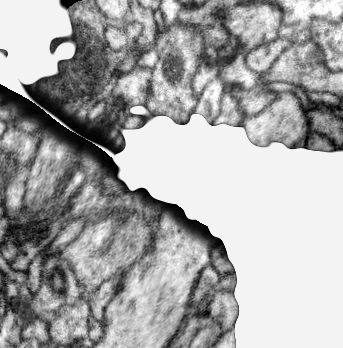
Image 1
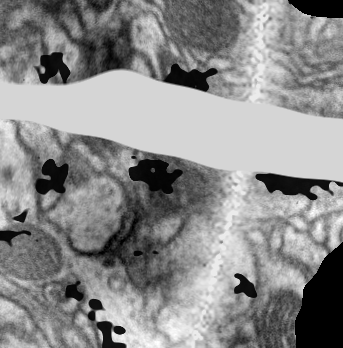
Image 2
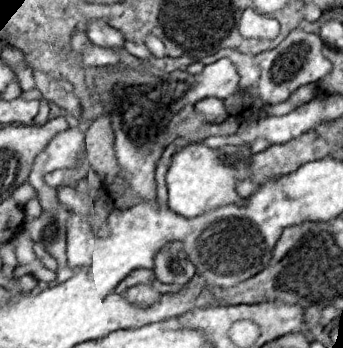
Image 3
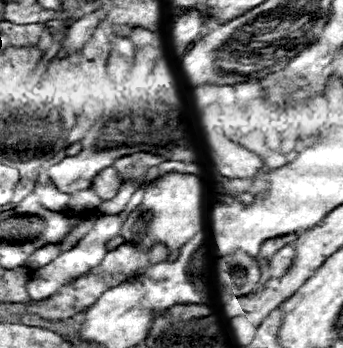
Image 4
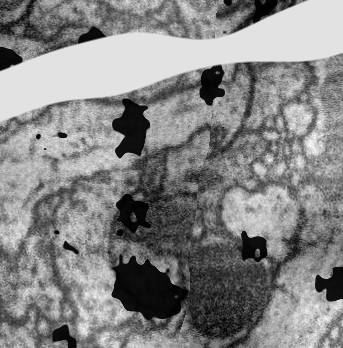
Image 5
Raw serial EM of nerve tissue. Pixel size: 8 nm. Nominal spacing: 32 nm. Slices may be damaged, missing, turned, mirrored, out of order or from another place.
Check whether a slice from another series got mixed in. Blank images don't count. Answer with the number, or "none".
5

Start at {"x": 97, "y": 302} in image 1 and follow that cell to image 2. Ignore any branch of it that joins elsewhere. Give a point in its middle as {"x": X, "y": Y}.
{"x": 173, "y": 323}

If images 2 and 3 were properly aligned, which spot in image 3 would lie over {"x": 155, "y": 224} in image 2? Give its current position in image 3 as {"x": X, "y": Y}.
{"x": 138, "y": 155}

